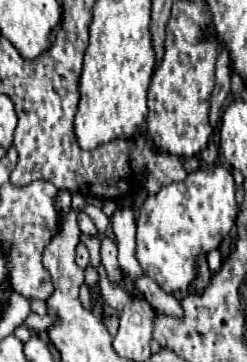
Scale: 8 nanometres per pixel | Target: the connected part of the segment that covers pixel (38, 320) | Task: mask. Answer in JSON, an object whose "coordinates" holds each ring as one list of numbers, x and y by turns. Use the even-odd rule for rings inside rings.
{"coordinates":[[31,313,31,315,25,319,23,325,25,325,27,329,33,329,33,331,43,333,43,331,49,329,53,323,55,323,55,317,51,317,51,315,37,315,37,313]]}

